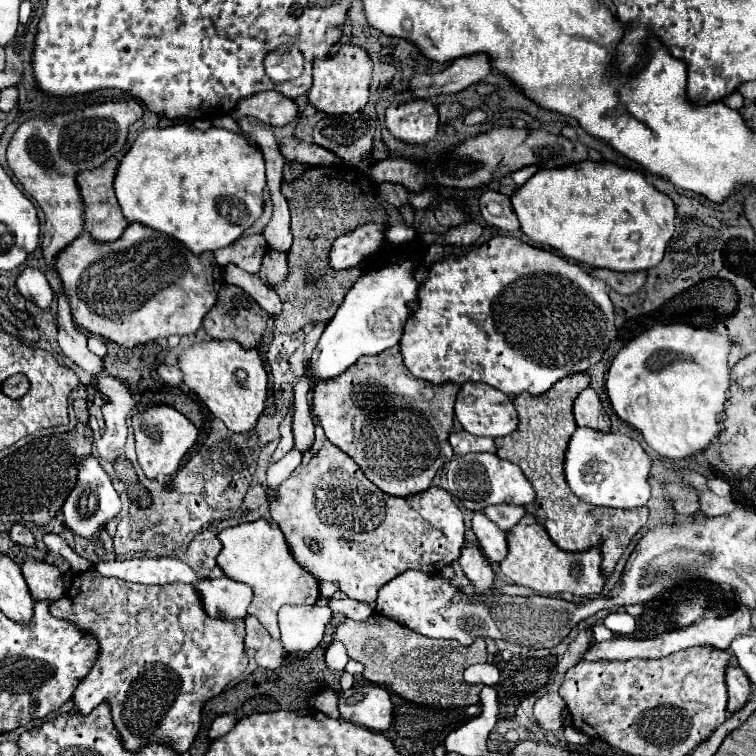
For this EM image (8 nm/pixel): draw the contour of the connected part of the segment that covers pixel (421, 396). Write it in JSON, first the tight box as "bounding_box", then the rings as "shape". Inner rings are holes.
{"bounding_box":[313,346,461,496],"shape":[[[393,346],[377,356],[361,356],[357,364],[351,366],[343,376],[317,384],[313,388],[313,412],[315,412],[315,418],[323,424],[327,438],[339,448],[343,448],[343,452],[347,452],[357,462],[363,474],[377,488],[381,488],[385,494],[391,494],[391,496],[411,496],[411,494],[425,492],[431,486],[437,470],[441,470],[449,460],[453,460],[449,432],[451,432],[453,418],[455,418],[453,404],[461,388],[459,384],[437,386],[431,382],[423,382],[419,378],[415,380],[401,362],[403,362],[401,352],[397,346]],[[389,390],[393,394],[399,394],[399,406],[387,402]],[[365,430],[373,430],[373,432],[367,436]]]}

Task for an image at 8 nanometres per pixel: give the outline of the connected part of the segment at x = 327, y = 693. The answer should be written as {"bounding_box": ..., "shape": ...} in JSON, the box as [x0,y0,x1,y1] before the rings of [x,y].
{"bounding_box":[309,686,339,718],"shape":[[[323,686],[321,692],[317,692],[315,696],[309,696],[309,702],[319,712],[323,712],[323,714],[327,714],[331,718],[339,718],[339,712],[337,712],[337,694],[329,686]]]}

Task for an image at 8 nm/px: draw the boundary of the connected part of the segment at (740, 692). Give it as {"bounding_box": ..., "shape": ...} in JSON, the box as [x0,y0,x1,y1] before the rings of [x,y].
{"bounding_box":[725,666,751,714],"shape":[[[729,666],[725,680],[727,680],[727,690],[729,690],[727,710],[733,714],[733,712],[739,712],[747,704],[749,694],[751,694],[751,682],[747,680],[747,674],[739,666]]]}

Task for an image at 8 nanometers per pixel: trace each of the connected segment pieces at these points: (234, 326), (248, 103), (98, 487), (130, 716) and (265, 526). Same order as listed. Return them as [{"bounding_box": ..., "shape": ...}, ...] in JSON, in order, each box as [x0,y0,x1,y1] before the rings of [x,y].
[{"bounding_box":[203,284,269,348],"shape":[[[225,284],[219,290],[217,304],[203,318],[203,328],[215,340],[217,338],[219,340],[229,340],[231,338],[231,340],[237,340],[243,348],[257,348],[257,344],[259,344],[259,340],[261,340],[261,336],[267,328],[267,320],[269,320],[269,314],[247,292],[243,292],[237,286]]]},{"bounding_box":[229,90,297,126],"shape":[[[269,90],[269,92],[257,92],[249,98],[241,98],[229,112],[229,116],[235,120],[243,116],[253,116],[271,126],[285,126],[295,120],[297,106],[281,92]]]},{"bounding_box":[61,456,121,558],"shape":[[[95,456],[83,460],[83,464],[79,466],[79,480],[77,480],[77,484],[75,484],[75,488],[73,488],[73,492],[71,492],[71,496],[67,498],[67,502],[65,502],[63,508],[61,508],[61,512],[63,512],[63,524],[65,524],[71,532],[75,532],[75,534],[79,534],[79,536],[91,540],[91,542],[95,544],[95,554],[103,558],[103,556],[105,556],[105,546],[103,546],[101,540],[97,540],[97,532],[99,532],[109,520],[113,520],[113,518],[119,514],[119,510],[121,510],[119,494],[117,494],[117,490],[113,488],[111,478],[105,474],[105,470],[101,468],[101,464],[95,460]]]},{"bounding_box":[49,570,247,754],"shape":[[[87,570],[87,572],[81,572],[73,578],[71,582],[71,588],[67,592],[67,596],[59,602],[51,602],[49,606],[49,612],[55,616],[55,618],[63,618],[67,622],[73,622],[75,626],[81,626],[81,630],[89,636],[93,636],[97,642],[99,642],[99,656],[97,656],[97,662],[95,666],[91,668],[91,672],[81,680],[81,684],[77,686],[75,694],[73,694],[73,704],[77,708],[77,712],[81,714],[89,714],[93,708],[97,708],[101,702],[107,702],[109,708],[111,708],[111,718],[115,722],[115,728],[117,732],[121,734],[121,742],[125,746],[125,750],[129,752],[137,752],[139,748],[147,746],[149,742],[155,742],[155,744],[163,744],[163,746],[171,746],[175,752],[183,754],[189,750],[191,742],[195,740],[197,732],[199,732],[199,726],[201,726],[201,708],[205,706],[205,702],[209,698],[215,698],[223,692],[223,688],[235,680],[245,668],[247,668],[247,654],[243,650],[243,638],[245,638],[245,624],[243,620],[215,620],[215,618],[209,618],[205,612],[203,612],[203,606],[199,604],[199,596],[195,596],[195,590],[189,586],[189,584],[181,584],[181,582],[173,582],[173,584],[157,584],[157,586],[147,586],[147,584],[131,584],[127,580],[119,580],[119,578],[109,578],[109,576],[101,576],[97,570]]]},{"bounding_box":[217,518,319,638],"shape":[[[259,518],[255,522],[245,522],[219,532],[219,540],[223,542],[221,552],[217,554],[217,564],[223,574],[243,582],[253,588],[253,602],[249,606],[249,614],[255,616],[271,634],[271,638],[279,638],[277,612],[285,604],[315,604],[319,598],[319,582],[305,572],[287,552],[285,536],[277,524],[269,524]]]}]

